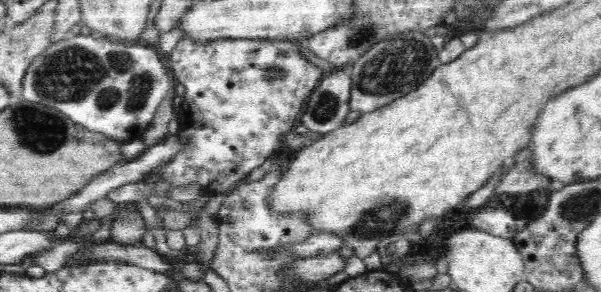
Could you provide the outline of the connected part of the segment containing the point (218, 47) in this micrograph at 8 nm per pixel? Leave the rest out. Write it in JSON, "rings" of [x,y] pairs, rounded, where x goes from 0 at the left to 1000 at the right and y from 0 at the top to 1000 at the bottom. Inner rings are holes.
{"rings":[[[303,130],[291,164],[283,178],[285,233],[295,288],[308,295],[306,342],[298,370],[298,397],[295,414],[300,425],[296,459],[309,479],[306,503],[295,521],[295,527],[273,568],[261,582],[266,610],[273,610],[283,637],[314,637],[314,630],[331,630],[338,664],[366,664],[378,658],[378,647],[396,616],[401,616],[408,599],[414,596],[418,582],[441,562],[441,545],[459,527],[469,493],[469,473],[476,455],[481,455],[488,432],[498,421],[498,404],[504,390],[504,370],[509,356],[517,315],[526,301],[527,288],[534,281],[534,267],[541,247],[527,223],[514,212],[504,185],[498,175],[501,140],[484,140],[481,134],[411,134],[411,130],[361,130],[351,137],[344,151],[326,151],[318,130]],[[459,233],[463,250],[448,260],[448,240]]]}

